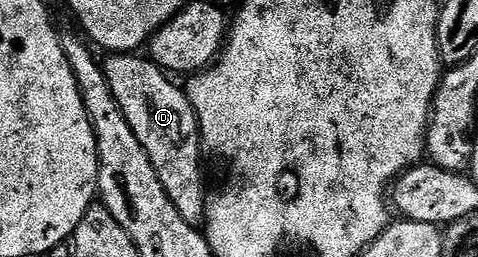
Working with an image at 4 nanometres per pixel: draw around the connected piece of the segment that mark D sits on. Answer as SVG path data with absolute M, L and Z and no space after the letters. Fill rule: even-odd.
M134 53L108 55L102 65L102 70L111 85L111 92L115 96L116 103L122 109L132 132L138 137L139 144L147 152L167 196L170 197L172 204L178 209L187 224L200 227L204 223L209 194L205 192L203 172L199 164L199 158L201 154L203 155L203 147L197 113L190 104L188 93L182 87L180 89L175 86L166 71L155 65L152 59L145 56L141 58L141 56Z

